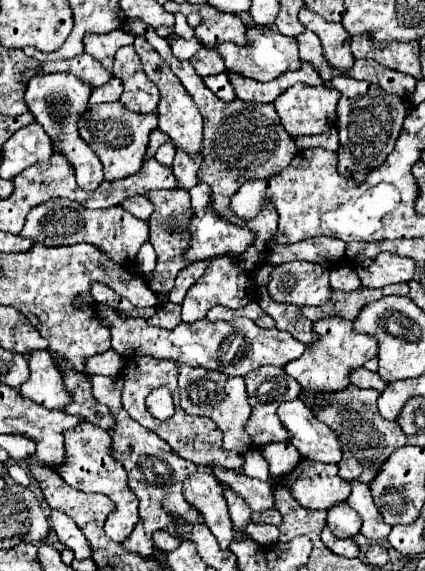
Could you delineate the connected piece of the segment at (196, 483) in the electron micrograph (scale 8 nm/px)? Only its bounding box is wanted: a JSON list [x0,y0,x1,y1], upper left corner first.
[184,470,250,550]

